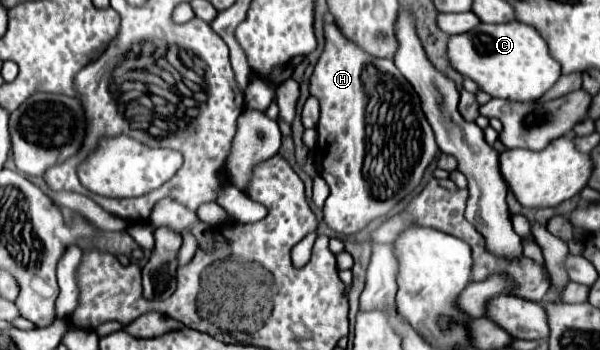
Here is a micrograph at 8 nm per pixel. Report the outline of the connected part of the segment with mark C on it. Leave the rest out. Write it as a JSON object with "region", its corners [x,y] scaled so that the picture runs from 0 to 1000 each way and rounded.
{"region":[[[863,57],[843,69],[800,69],[780,97],[750,103],[747,166],[767,211],[797,234],[807,263],[840,286],[897,286],[937,217],[937,189],[917,160],[910,114],[887,74]]]}

